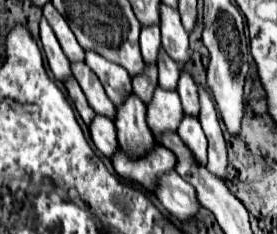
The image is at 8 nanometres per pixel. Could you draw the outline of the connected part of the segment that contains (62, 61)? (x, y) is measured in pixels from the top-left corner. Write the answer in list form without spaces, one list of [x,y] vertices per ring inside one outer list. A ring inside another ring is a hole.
[[[41,20],[41,44],[49,62],[49,68],[53,72],[53,76],[61,82],[65,82],[67,78],[73,76],[71,72],[71,62],[67,56],[63,56],[63,50],[59,48],[59,42],[55,38],[55,34],[51,32],[51,26],[47,24],[47,20]]]

